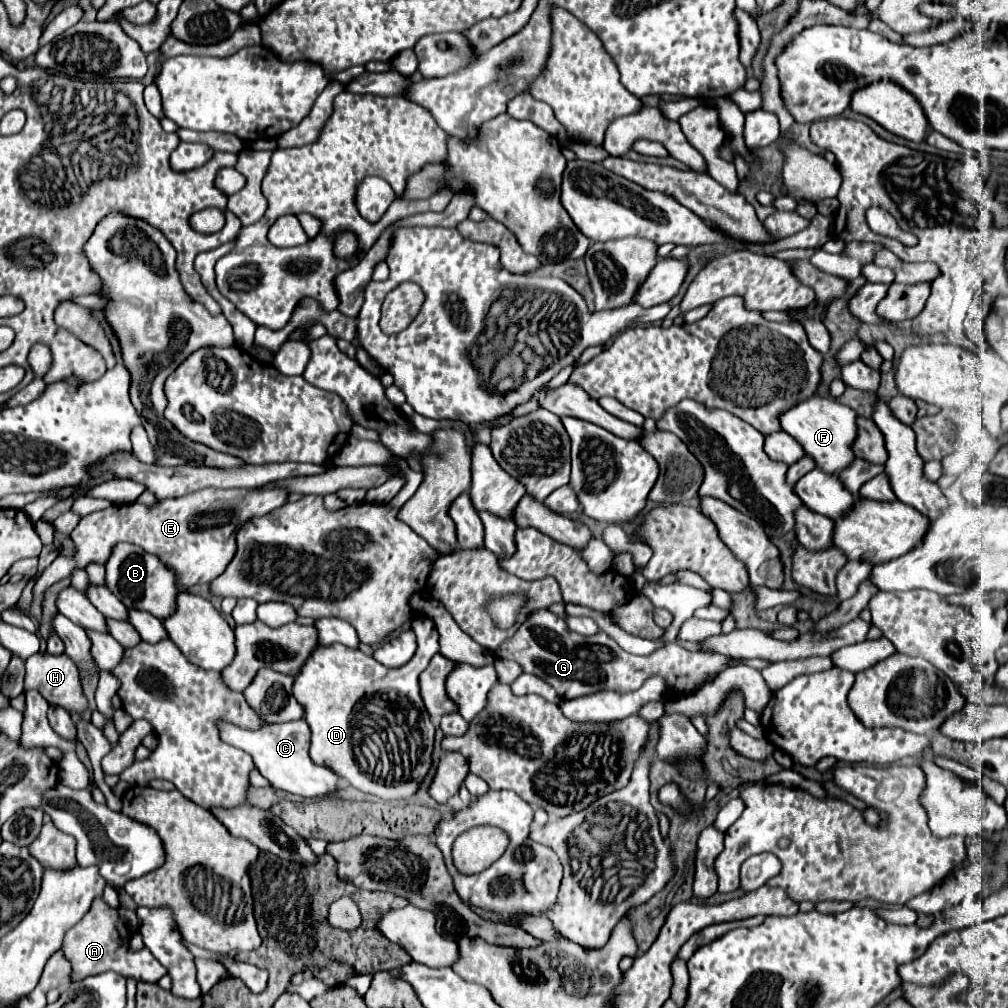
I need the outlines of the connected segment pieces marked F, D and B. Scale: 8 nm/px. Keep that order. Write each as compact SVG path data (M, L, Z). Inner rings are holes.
M812 396L808 402L798 404L782 414L782 430L788 432L816 462L816 468L824 470L826 474L838 474L840 470L848 468L854 462L852 442L856 438L856 414L852 408L838 404L834 398Z
M416 618L410 628L418 638L418 650L402 668L386 668L360 650L334 644L318 646L294 678L294 696L304 706L304 718L312 730L312 762L334 770L354 788L386 802L404 802L418 792L430 770L434 750L436 730L422 704L418 676L440 650L438 630L430 618ZM378 742L386 742L392 748L388 756L380 748L380 754L374 748L370 750L372 754L366 752L366 748L378 746Z
M118 544L114 548L110 560L106 562L106 586L130 610L154 614L158 620L166 620L172 612L176 612L178 588L174 584L172 570L168 570L156 556L146 554L140 546Z

